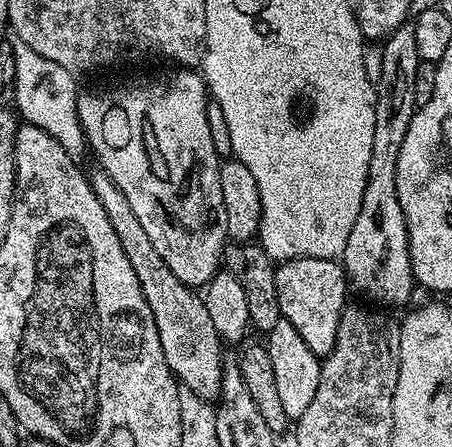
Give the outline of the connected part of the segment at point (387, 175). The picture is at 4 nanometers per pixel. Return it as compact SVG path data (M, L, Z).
M412 22L400 25L382 42L379 77L376 76L374 127L369 172L366 177L360 212L349 233L345 253L341 256L348 282L365 294L395 305L405 304L415 290L408 249L408 227L396 191L397 158L409 122L415 116L414 78L420 65Z

